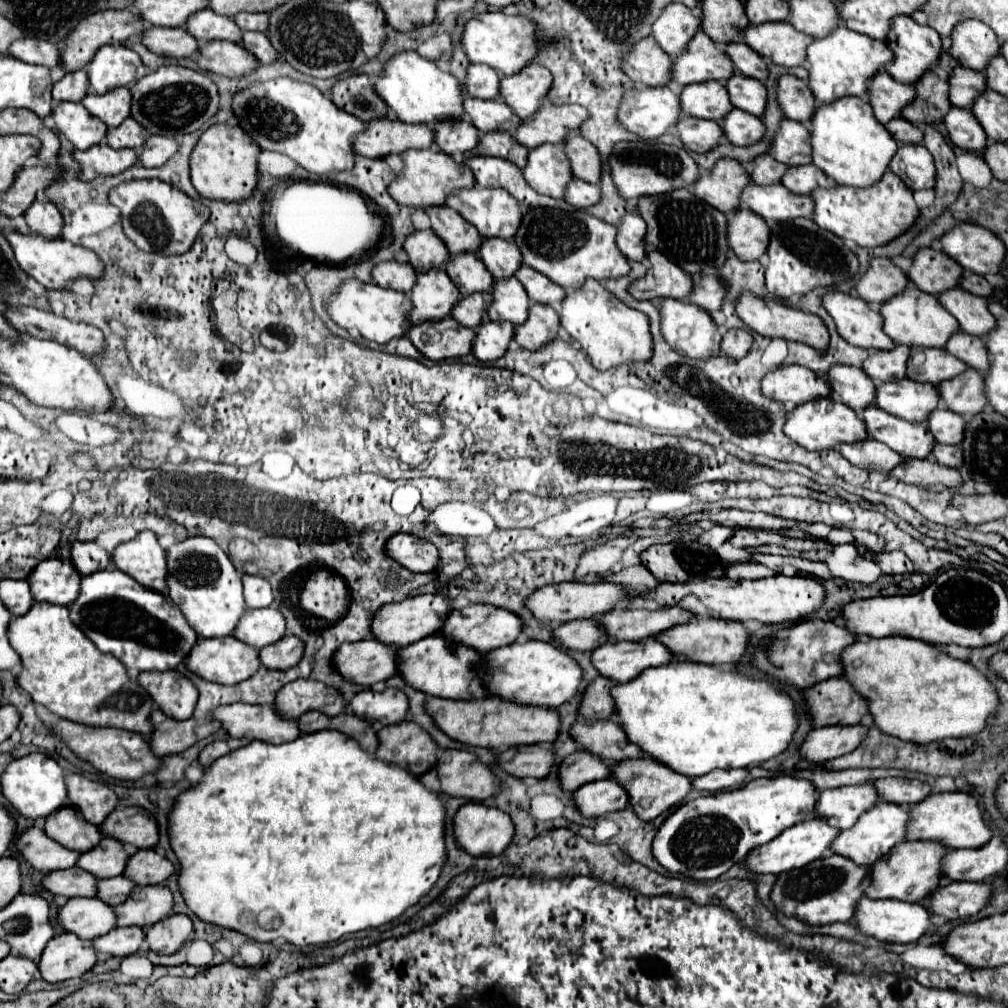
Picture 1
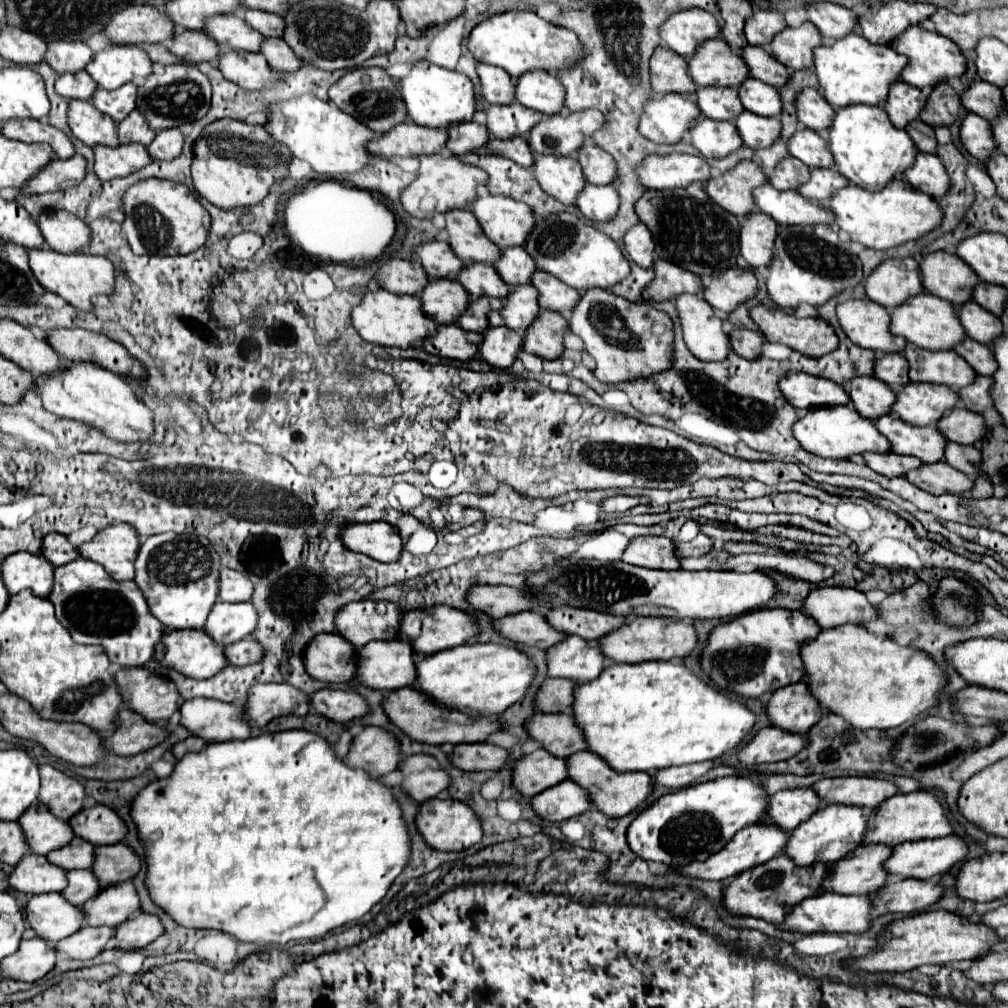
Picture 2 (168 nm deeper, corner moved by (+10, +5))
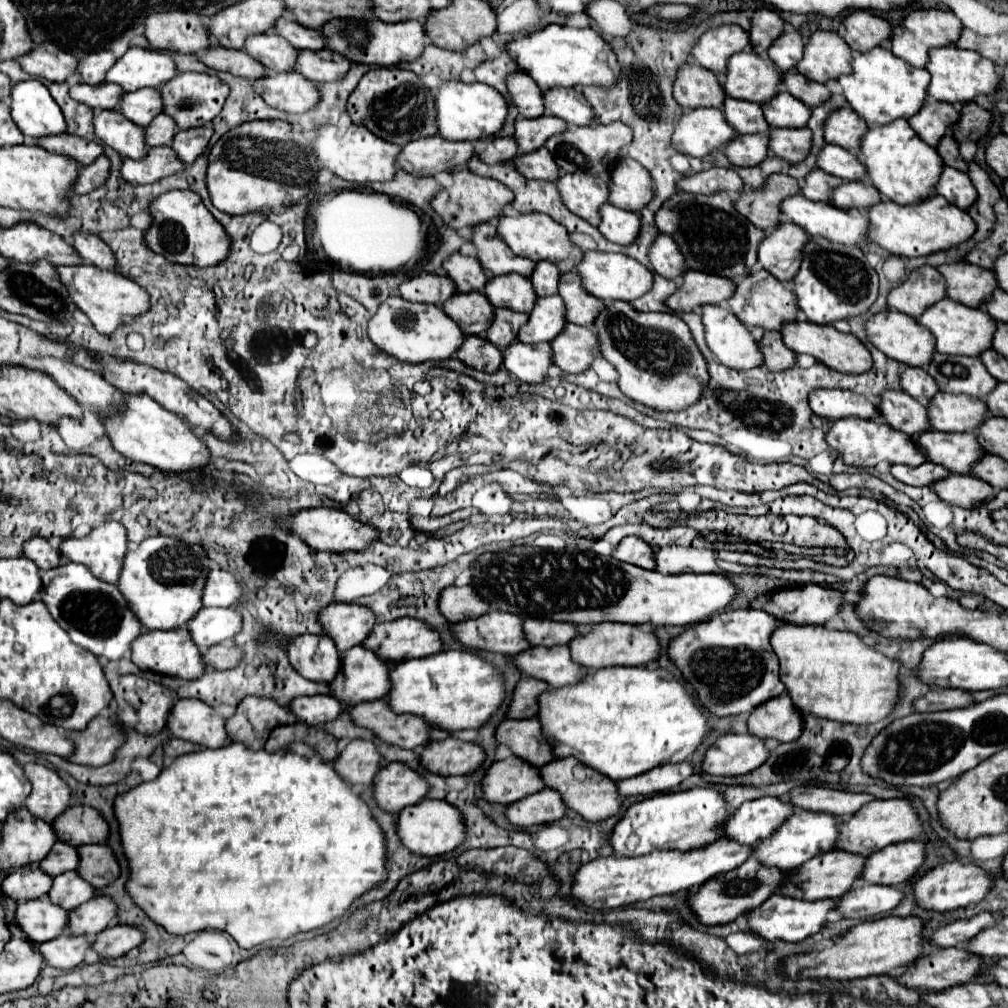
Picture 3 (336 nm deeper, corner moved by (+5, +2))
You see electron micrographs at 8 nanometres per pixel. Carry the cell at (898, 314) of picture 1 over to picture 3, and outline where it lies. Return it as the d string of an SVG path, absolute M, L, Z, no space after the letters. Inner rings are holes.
M949 298L939 300L931 308L927 308L919 318L917 324L927 328L935 336L935 348L943 354L967 354L967 356L979 356L983 350L991 348L991 336L995 332L995 320L987 316L981 310L967 308L959 302L953 302Z

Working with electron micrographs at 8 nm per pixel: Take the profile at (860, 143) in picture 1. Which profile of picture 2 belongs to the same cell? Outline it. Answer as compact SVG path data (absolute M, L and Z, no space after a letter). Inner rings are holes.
M852 105L838 109L828 133L830 151L838 171L848 177L850 183L868 191L884 189L886 181L902 177L902 173L914 165L918 153L914 141L910 141L910 135L902 129L896 129L890 123L888 113L874 105Z

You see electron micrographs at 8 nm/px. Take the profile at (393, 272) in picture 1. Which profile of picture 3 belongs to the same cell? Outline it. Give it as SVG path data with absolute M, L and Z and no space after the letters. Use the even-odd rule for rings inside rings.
M421 272L419 276L407 278L399 284L399 296L409 302L431 302L435 306L443 306L443 300L455 292L455 286L447 276Z

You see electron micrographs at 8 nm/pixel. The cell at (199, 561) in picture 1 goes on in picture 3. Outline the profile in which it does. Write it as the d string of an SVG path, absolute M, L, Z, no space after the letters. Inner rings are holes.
M155 536L127 552L117 586L123 596L127 596L131 608L135 608L145 630L175 630L187 626L203 608L201 600L211 566L207 550L199 544L187 544L169 536Z

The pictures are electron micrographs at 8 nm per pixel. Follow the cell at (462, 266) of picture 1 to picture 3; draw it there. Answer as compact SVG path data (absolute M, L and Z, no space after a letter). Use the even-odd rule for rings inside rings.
M521 274L493 276L483 292L495 308L511 308L517 312L529 312L537 300L535 292L531 292L531 284L527 284L527 276Z

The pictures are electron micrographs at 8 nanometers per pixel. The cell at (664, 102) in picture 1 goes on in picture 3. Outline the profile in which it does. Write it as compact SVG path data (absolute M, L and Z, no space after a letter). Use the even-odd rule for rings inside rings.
M719 108L685 110L675 122L671 146L681 154L705 158L713 150L723 148L723 144L733 138L733 132Z

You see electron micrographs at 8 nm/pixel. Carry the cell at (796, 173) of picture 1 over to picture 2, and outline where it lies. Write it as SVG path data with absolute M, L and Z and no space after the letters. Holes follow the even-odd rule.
M814 169L812 177L808 183L800 185L798 193L802 193L808 199L816 199L820 203L830 201L832 193L836 193L838 189L844 189L850 181L846 181L846 177L842 177L838 171L834 169Z

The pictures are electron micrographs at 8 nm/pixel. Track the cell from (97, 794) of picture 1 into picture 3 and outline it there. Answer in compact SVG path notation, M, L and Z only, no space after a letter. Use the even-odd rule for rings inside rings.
M25 764L23 770L33 784L31 798L27 798L25 806L31 808L31 812L35 812L41 820L53 822L71 806L71 788L47 766Z

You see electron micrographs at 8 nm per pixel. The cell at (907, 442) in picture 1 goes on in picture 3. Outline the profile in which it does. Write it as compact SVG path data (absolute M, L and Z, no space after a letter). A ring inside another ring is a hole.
M927 430L917 436L917 446L933 464L941 464L949 472L969 474L969 466L983 456L973 432L935 432Z

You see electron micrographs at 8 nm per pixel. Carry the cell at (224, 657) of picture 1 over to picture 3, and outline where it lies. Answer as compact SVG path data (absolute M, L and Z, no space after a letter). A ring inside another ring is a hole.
M177 628L177 630L169 630L169 632L155 630L155 632L143 634L133 644L133 656L131 658L143 670L153 670L153 672L183 678L183 680L195 680L209 668L207 662L201 656L199 648L191 640L191 634L189 634L187 628Z

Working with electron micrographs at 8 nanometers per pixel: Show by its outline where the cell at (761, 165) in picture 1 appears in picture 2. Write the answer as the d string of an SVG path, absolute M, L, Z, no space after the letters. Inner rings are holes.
M786 157L772 173L770 173L770 185L774 185L780 191L796 191L802 181L810 177L810 169L802 165L796 157Z

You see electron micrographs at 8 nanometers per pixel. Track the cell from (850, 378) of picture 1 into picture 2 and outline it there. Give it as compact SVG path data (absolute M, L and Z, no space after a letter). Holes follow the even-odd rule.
M856 377L846 387L856 411L866 419L878 419L892 413L896 393L876 377Z

